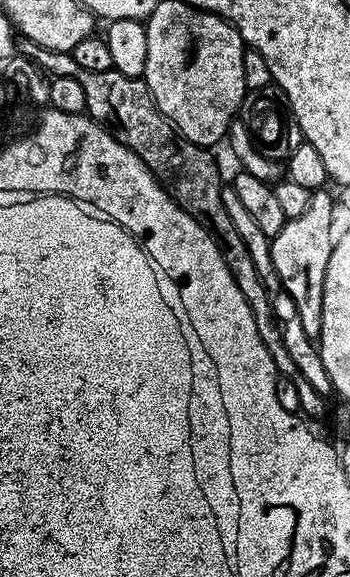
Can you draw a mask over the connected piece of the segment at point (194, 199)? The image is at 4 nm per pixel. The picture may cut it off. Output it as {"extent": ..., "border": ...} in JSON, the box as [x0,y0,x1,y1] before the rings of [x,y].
{"extent":[16,37,327,418],"border":[[[23,37],[17,38],[16,51],[21,58],[28,60],[33,67],[41,69],[49,76],[74,77],[74,81],[82,85],[86,96],[85,112],[101,127],[105,127],[119,143],[133,151],[168,190],[176,204],[186,213],[190,213],[190,217],[194,217],[198,225],[208,230],[216,240],[222,253],[222,261],[226,261],[238,289],[242,289],[242,297],[246,297],[250,305],[254,325],[258,325],[258,337],[262,337],[262,345],[270,349],[270,357],[277,372],[291,381],[297,390],[301,414],[307,418],[322,416],[327,402],[306,381],[298,370],[298,365],[294,365],[294,360],[290,358],[286,341],[282,341],[281,322],[272,308],[269,288],[264,286],[262,277],[258,277],[258,269],[254,269],[254,261],[250,261],[250,249],[246,249],[246,241],[238,237],[238,229],[234,229],[234,221],[230,221],[230,213],[226,213],[226,207],[222,205],[222,180],[220,171],[216,168],[216,159],[212,156],[213,152],[209,148],[194,145],[180,135],[169,119],[156,108],[154,97],[143,78],[126,77],[126,73],[114,70],[106,73],[89,73],[87,69],[81,69],[74,62],[71,53],[46,49],[42,45],[34,45],[34,41]]]}

